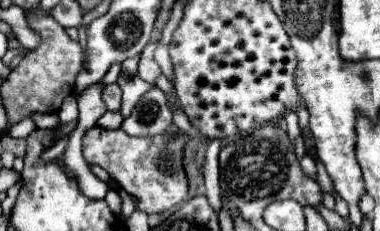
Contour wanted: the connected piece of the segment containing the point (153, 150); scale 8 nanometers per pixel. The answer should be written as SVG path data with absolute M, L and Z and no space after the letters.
M91 128L83 136L83 156L89 164L101 166L127 194L139 198L139 210L145 214L162 213L189 196L187 178L183 170L183 146L185 140L173 134L159 134L153 138L125 136L121 128L105 130Z

